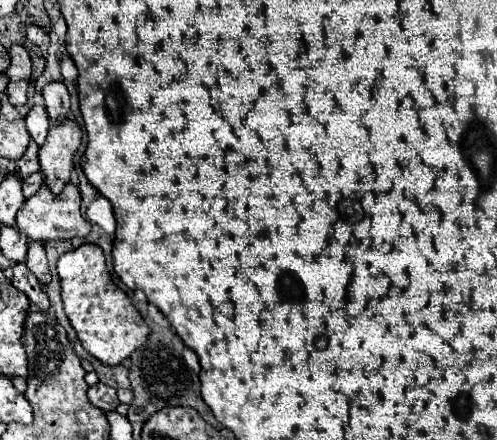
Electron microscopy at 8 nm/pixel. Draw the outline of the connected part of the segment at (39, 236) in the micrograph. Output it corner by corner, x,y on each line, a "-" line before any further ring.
43,184
39,192
23,202
23,208
17,212
17,228
31,240
49,242
49,240
69,240
75,236
87,236
91,224
81,216
81,194
75,184
67,184
61,196
53,196

